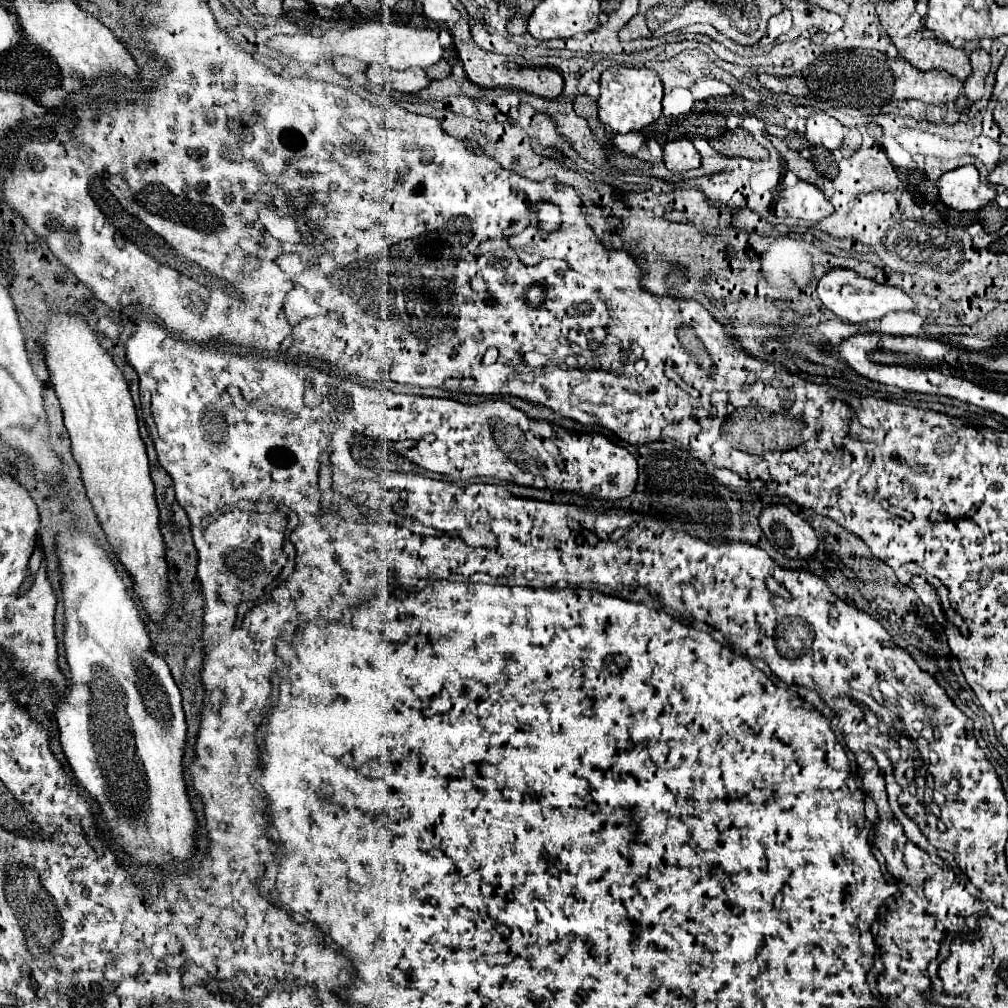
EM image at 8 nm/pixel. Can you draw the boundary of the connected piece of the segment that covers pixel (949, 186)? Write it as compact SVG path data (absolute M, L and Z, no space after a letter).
M965 165L939 179L939 195L945 205L957 211L977 211L985 207L997 191L979 179L979 171L973 165Z

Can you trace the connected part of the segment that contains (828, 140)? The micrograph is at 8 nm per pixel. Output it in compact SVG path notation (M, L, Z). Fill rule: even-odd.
M813 113L807 119L807 139L813 145L835 149L843 141L843 125L825 113Z

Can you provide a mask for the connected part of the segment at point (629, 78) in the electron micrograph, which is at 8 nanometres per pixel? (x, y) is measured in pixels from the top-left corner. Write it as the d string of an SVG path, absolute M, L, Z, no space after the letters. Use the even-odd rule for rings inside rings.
M609 67L601 75L601 95L597 99L599 119L609 125L615 133L641 131L649 123L657 121L661 115L663 83L653 69L629 69L629 67Z

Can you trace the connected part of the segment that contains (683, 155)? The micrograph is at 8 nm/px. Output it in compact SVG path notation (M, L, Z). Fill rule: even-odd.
M689 139L667 141L663 145L663 161L671 171L689 171L701 165L701 155L695 151Z

